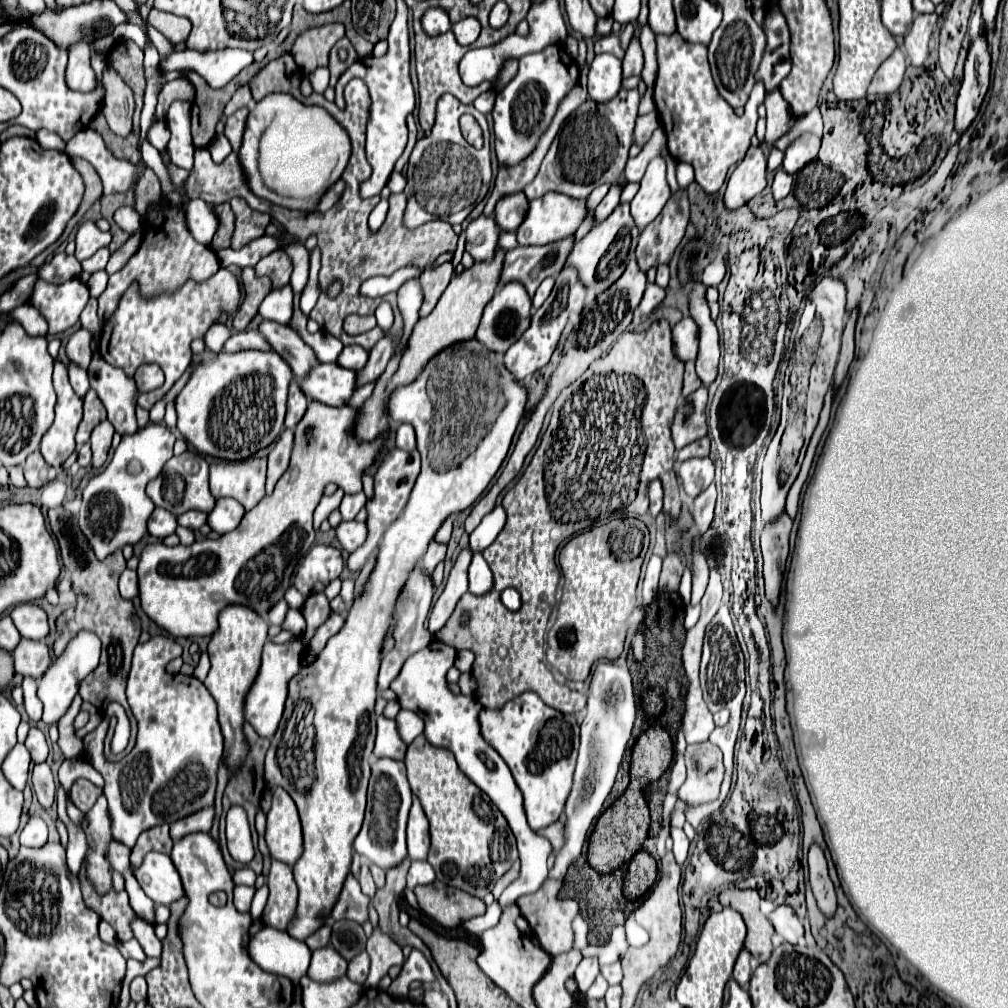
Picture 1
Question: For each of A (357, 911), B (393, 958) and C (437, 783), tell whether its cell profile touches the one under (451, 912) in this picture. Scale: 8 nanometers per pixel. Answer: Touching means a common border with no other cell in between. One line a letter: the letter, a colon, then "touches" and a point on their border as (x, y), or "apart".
A: apart
B: apart
C: touches (459, 889)

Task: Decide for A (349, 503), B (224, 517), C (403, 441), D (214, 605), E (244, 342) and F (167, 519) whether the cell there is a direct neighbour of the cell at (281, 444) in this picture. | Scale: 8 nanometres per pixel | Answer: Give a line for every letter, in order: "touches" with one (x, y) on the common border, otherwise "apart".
A: apart
B: apart
C: apart
D: touches (276, 483)
E: apart
F: apart

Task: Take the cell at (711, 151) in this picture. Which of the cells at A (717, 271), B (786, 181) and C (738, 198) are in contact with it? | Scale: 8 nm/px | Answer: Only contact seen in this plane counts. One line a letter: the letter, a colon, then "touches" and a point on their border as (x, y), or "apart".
A: apart
B: apart
C: touches (744, 155)

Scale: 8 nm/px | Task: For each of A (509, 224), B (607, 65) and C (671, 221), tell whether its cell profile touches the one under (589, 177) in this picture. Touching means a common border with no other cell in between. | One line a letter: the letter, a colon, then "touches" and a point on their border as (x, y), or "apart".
A: touches (525, 195)
B: touches (604, 101)
C: apart

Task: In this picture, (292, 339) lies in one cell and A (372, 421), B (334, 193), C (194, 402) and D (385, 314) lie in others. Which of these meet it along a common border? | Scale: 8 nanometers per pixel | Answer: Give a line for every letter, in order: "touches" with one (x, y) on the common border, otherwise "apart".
A: apart
B: apart
C: touches (285, 361)
D: apart

